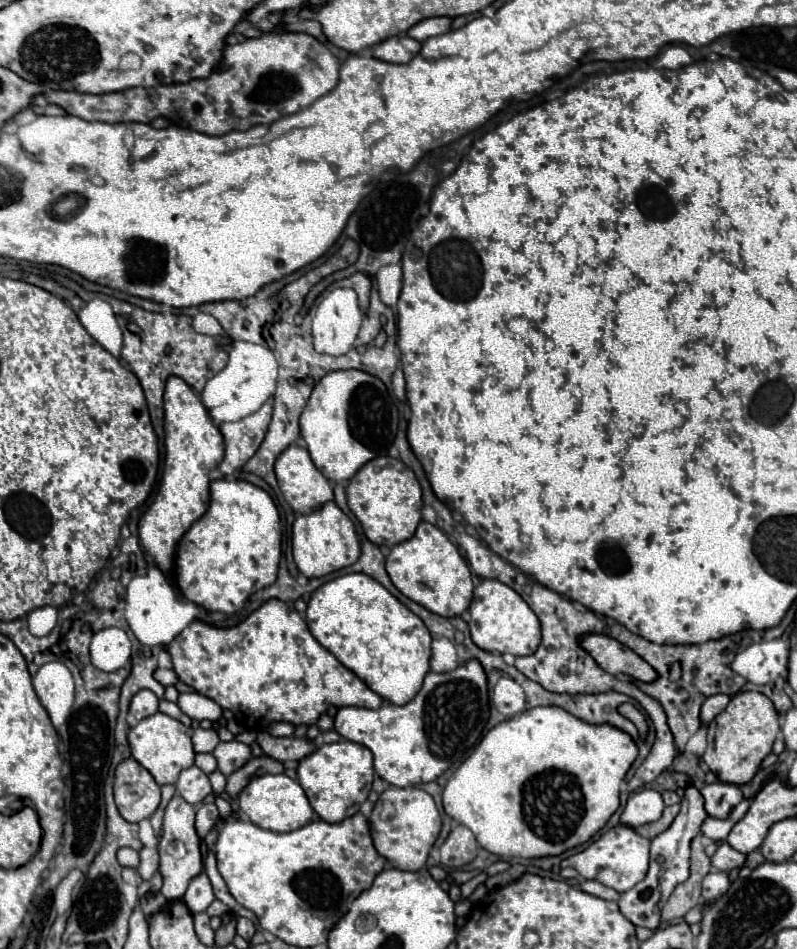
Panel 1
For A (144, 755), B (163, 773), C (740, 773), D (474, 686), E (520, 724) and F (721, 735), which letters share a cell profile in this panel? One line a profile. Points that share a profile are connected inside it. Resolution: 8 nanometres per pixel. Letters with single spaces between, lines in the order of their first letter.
A B
C F
D
E

